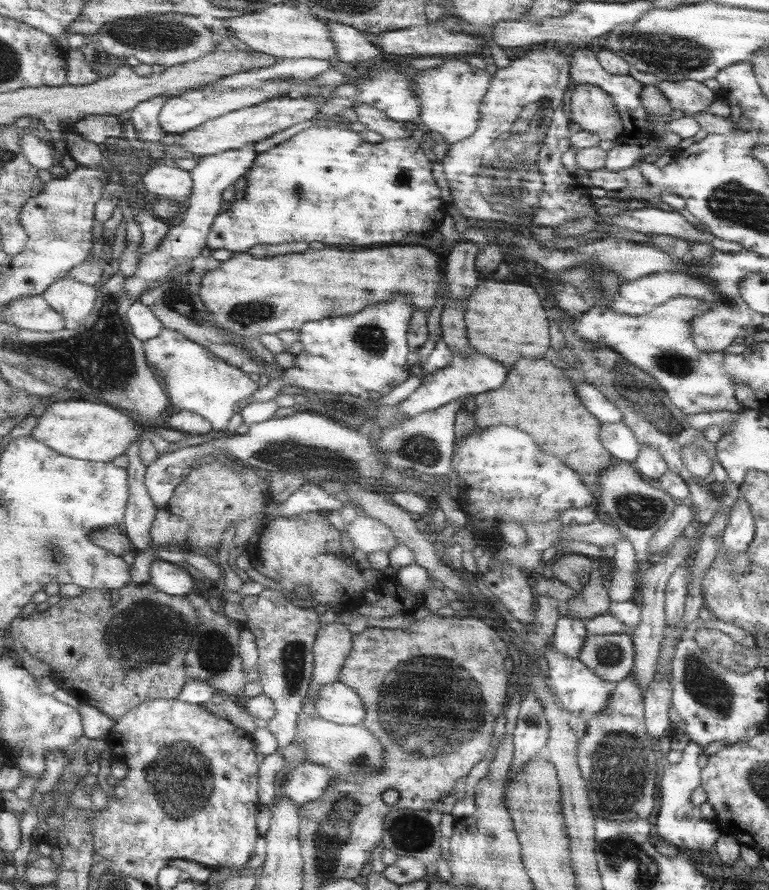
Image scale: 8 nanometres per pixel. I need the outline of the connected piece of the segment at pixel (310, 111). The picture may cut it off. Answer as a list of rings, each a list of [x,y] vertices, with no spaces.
[[[277,97],[207,121],[195,130],[181,134],[181,139],[177,143],[183,150],[202,158],[212,154],[219,154],[226,150],[235,150],[247,145],[254,145],[260,140],[291,128],[293,124],[310,121],[311,118],[315,120],[317,114],[319,114],[319,104],[315,102],[315,98],[297,98],[297,100],[293,100],[293,98]]]

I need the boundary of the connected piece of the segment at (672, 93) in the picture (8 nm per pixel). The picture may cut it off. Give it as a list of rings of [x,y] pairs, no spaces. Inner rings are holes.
[[[661,80],[655,85],[667,99],[672,110],[679,110],[683,115],[703,112],[715,100],[714,91],[694,80]]]

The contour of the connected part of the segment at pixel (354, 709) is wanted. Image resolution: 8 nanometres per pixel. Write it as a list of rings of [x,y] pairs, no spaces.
[[[340,681],[327,684],[319,689],[315,716],[335,724],[357,726],[367,716],[367,707],[361,700],[358,692]]]

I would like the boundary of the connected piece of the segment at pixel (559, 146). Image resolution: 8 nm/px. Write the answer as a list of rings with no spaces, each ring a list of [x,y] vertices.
[[[554,46],[515,53],[508,66],[492,74],[481,97],[475,130],[471,136],[450,145],[441,160],[450,189],[450,205],[466,220],[489,220],[490,230],[503,232],[509,228],[526,235],[529,227],[545,226],[555,231],[572,220],[598,218],[596,210],[591,208],[588,187],[577,183],[560,161],[561,154],[570,148],[568,138],[573,128],[564,106],[568,84],[568,62]]]

